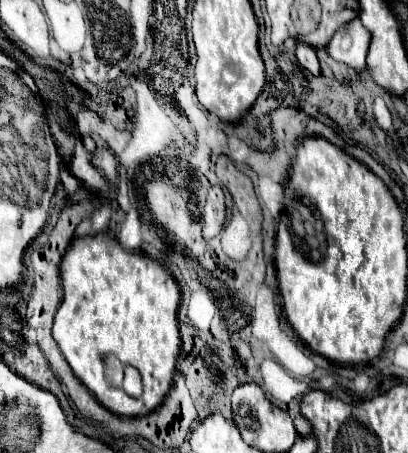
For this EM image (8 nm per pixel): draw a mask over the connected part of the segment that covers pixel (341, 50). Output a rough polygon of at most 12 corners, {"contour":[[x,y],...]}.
{"contour":[[360,18],[342,24],[326,52],[364,70],[370,30]]}

